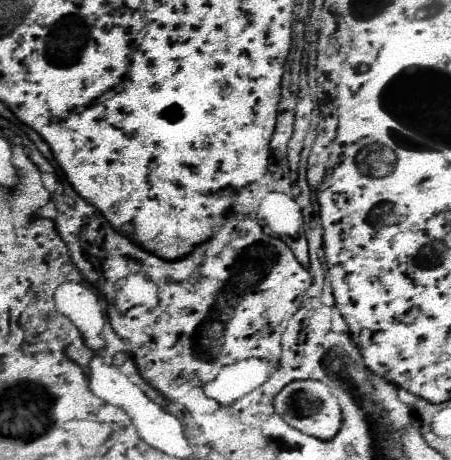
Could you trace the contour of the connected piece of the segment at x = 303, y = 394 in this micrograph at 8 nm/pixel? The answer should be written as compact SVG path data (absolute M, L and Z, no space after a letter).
M293 380L289 382L273 400L275 412L293 428L317 436L317 438L331 438L341 426L341 410L331 394L329 386L317 380Z

